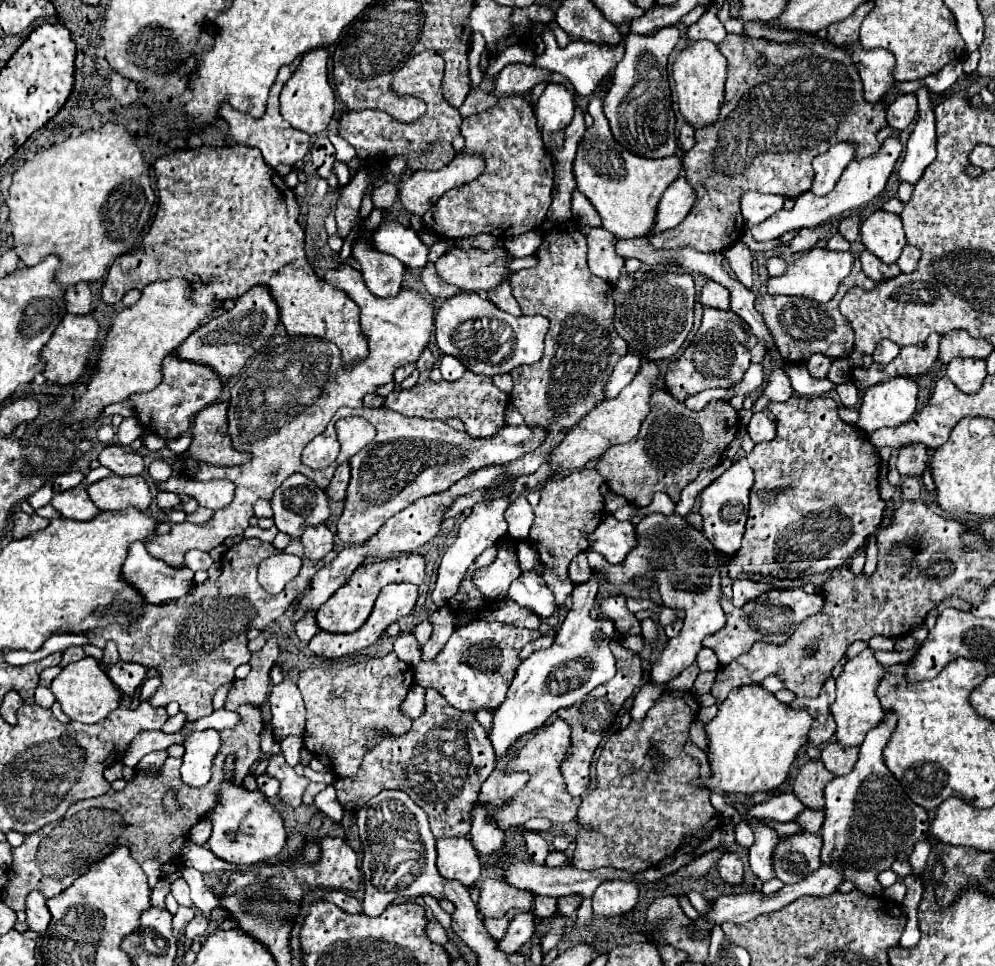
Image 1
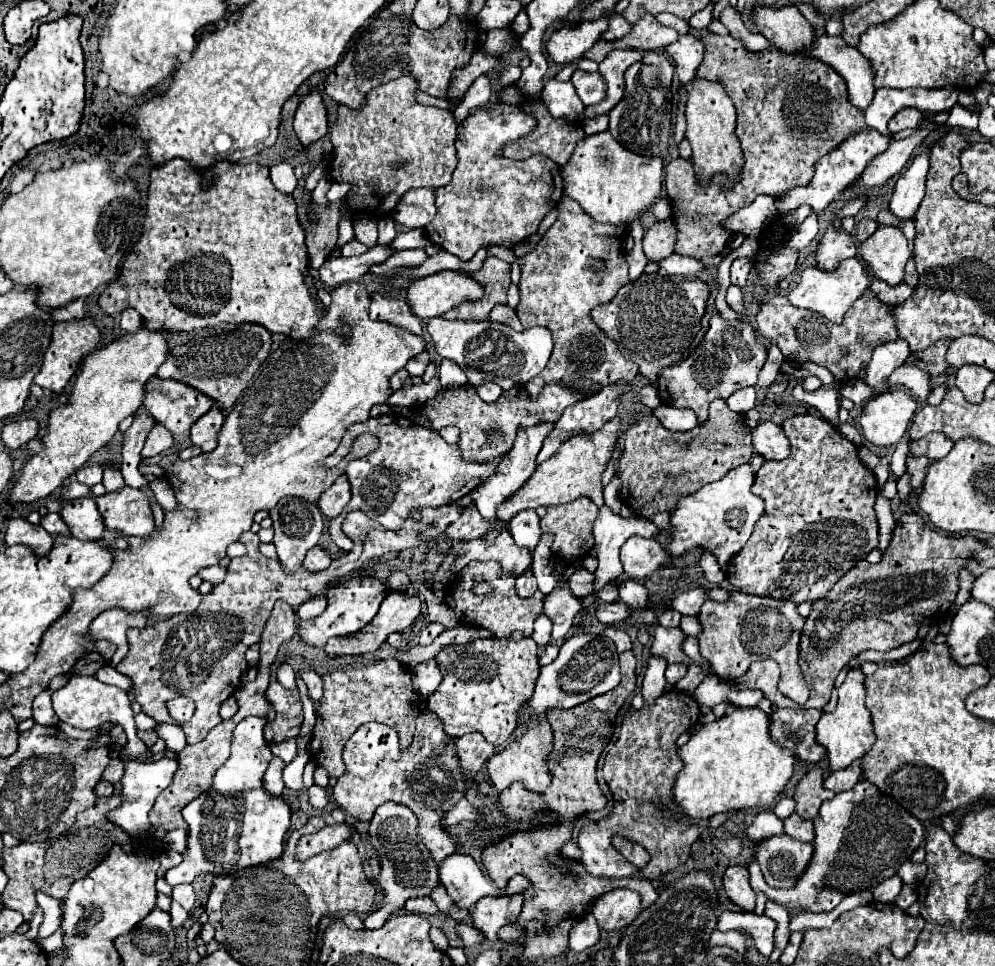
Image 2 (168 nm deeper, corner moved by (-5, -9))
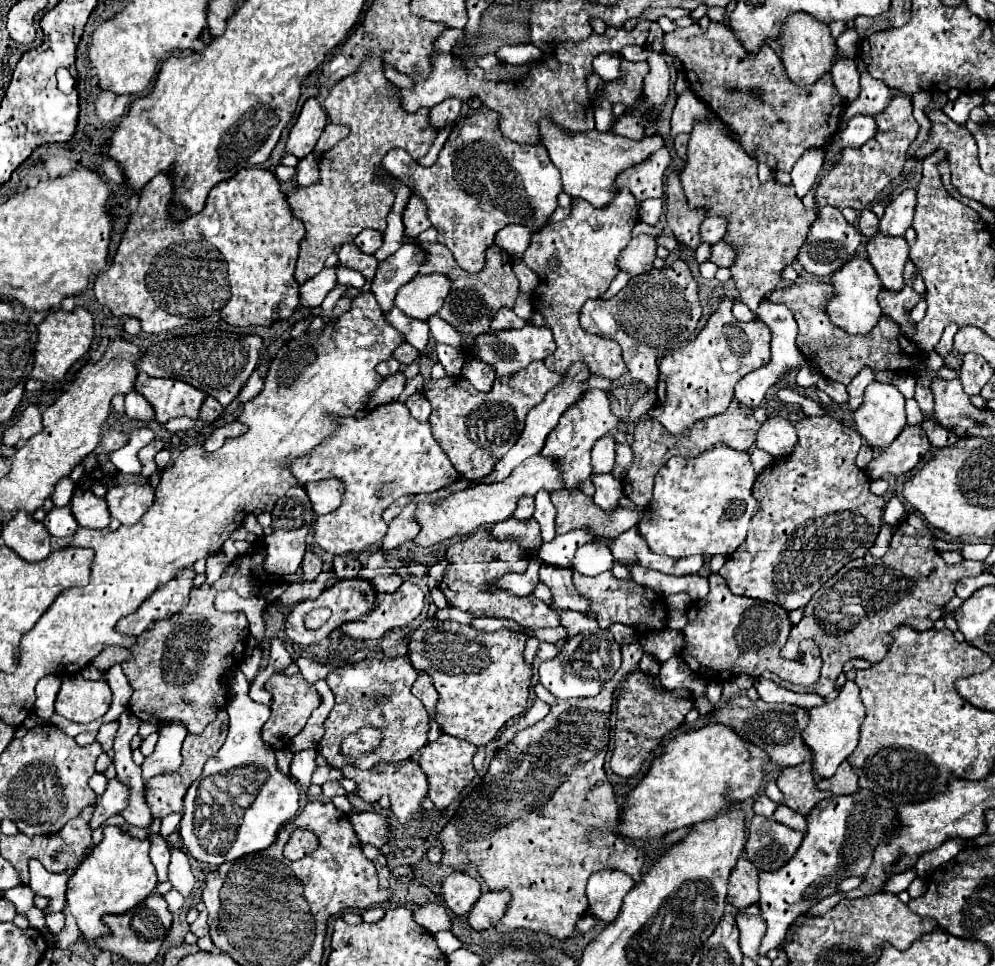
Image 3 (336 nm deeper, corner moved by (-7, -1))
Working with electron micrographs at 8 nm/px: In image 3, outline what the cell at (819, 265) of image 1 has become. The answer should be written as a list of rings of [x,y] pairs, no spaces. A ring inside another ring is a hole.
[[[854,257],[852,261],[848,261],[842,269],[838,269],[832,275],[830,285],[836,287],[836,297],[832,297],[828,303],[828,315],[830,315],[832,323],[838,325],[840,329],[844,329],[846,333],[852,333],[852,335],[870,333],[882,315],[880,307],[878,307],[878,299],[876,299],[880,289],[882,289],[882,283],[880,283],[874,267],[866,259]]]

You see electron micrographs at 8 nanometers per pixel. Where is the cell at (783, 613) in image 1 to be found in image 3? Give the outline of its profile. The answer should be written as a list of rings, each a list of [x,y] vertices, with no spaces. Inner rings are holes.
[[[712,573],[708,583],[708,597],[694,601],[688,607],[688,623],[682,629],[684,649],[680,651],[680,657],[698,677],[708,681],[728,681],[740,673],[760,677],[764,671],[772,671],[780,679],[800,685],[814,685],[820,679],[822,659],[814,643],[800,643],[802,661],[786,661],[780,657],[780,649],[786,643],[792,627],[786,609],[768,605],[766,601],[734,595],[718,573]]]

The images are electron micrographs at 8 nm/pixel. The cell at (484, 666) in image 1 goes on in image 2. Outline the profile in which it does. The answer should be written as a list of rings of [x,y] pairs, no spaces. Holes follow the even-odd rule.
[[[476,639],[468,645],[442,649],[436,661],[442,671],[442,683],[428,697],[426,705],[446,723],[446,733],[462,737],[480,731],[496,747],[508,741],[518,725],[518,709],[530,697],[540,673],[534,639]]]

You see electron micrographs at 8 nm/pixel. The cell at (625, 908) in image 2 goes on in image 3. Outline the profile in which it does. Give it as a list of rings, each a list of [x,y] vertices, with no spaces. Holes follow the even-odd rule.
[[[604,869],[604,871],[592,873],[588,879],[588,885],[586,885],[590,911],[604,923],[612,923],[622,907],[626,893],[634,885],[636,883],[632,881],[632,877],[628,877],[626,873],[620,873],[620,871]]]

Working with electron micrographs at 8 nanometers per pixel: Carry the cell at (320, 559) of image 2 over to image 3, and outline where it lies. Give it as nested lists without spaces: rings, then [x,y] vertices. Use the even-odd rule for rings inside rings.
[[[306,551],[302,561],[302,581],[314,581],[316,575],[322,571],[322,561],[312,551]]]

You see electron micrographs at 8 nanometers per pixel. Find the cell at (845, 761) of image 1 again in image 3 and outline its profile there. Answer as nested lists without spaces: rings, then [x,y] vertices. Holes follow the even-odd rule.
[[[844,761],[844,763],[840,763],[834,777],[818,781],[818,789],[832,791],[834,795],[852,795],[858,791],[858,777],[856,777],[854,769],[848,765],[848,761]]]

